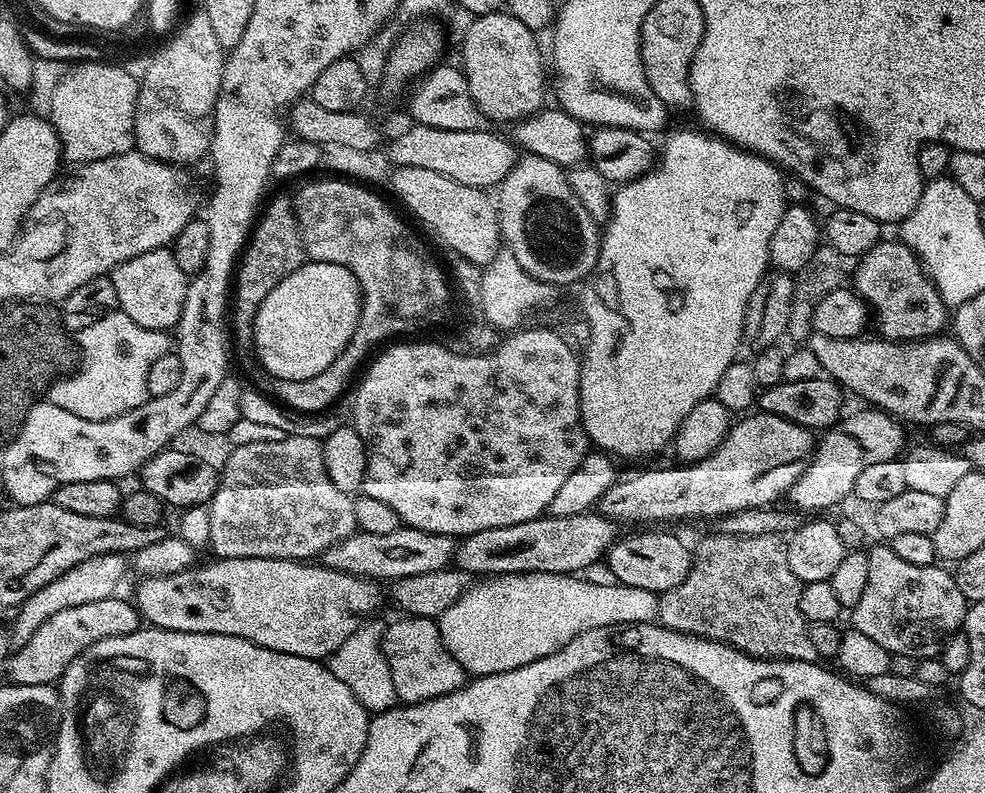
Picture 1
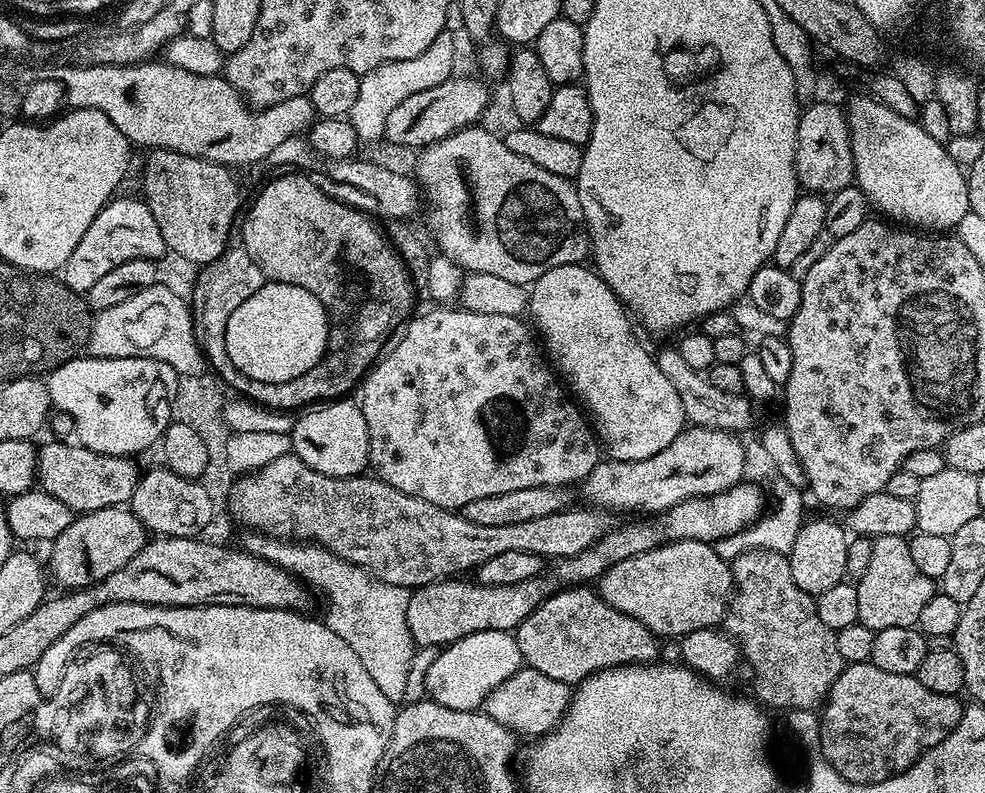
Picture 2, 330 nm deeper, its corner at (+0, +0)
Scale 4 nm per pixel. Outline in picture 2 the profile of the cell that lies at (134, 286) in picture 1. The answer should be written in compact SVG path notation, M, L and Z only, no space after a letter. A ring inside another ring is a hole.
M120 194L109 200L94 222L90 222L86 234L82 234L82 242L74 246L74 254L70 254L64 263L62 279L71 292L87 294L94 282L122 266L122 262L130 262L134 258L158 261L165 251L162 230L158 230L158 222L154 214L150 214L150 206L143 199L135 200L132 196Z

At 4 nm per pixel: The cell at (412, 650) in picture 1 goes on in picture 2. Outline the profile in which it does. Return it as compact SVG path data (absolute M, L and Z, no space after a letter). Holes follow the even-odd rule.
M522 666L484 699L482 708L490 718L502 722L502 726L506 726L511 732L521 737L539 738L559 726L560 719L568 712L573 691L571 684L558 682L558 678L549 678L538 670Z

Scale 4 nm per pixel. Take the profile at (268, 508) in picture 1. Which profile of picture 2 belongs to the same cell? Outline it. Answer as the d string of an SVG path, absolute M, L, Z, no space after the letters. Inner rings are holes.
M295 454L279 456L266 462L263 468L237 475L226 501L226 508L232 511L233 518L241 520L253 533L319 544L382 582L400 584L409 590L421 588L423 584L432 584L436 580L459 577L479 568L482 562L509 550L526 550L526 554L538 554L545 558L582 554L582 550L594 546L614 528L611 520L613 517L605 509L583 507L573 506L565 512L549 514L547 518L533 518L531 522L517 522L511 526L478 526L459 511L434 506L434 502L402 494L402 490L394 490L394 486L382 482L372 474L318 474L318 470L310 470L310 466L306 466L306 462L302 462Z

